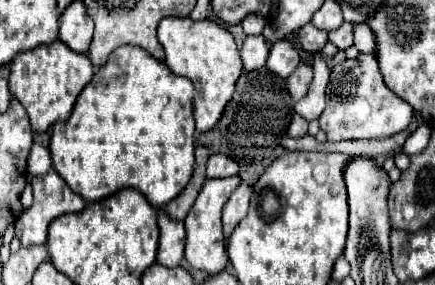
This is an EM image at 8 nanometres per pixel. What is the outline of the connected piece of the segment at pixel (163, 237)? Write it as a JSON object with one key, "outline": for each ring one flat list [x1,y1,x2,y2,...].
{"outline":[[158,216,160,226,160,246,156,262,166,268,176,268,184,258,184,224,168,220,168,216]]}

